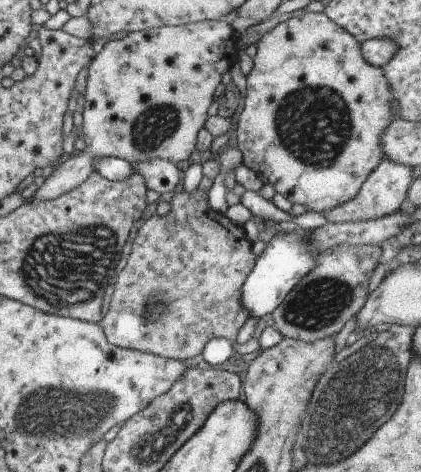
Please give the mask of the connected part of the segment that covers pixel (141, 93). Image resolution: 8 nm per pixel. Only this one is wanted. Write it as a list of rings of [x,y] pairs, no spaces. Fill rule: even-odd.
[[[224,19],[219,21],[196,21],[176,26],[163,26],[158,28],[149,28],[146,30],[136,31],[135,33],[127,34],[124,38],[108,40],[101,50],[91,60],[87,68],[87,83],[84,94],[84,109],[82,110],[82,132],[85,148],[80,151],[78,156],[74,156],[70,160],[62,159],[51,171],[50,176],[44,179],[42,185],[39,186],[35,193],[34,198],[39,201],[49,201],[58,198],[60,195],[66,194],[69,190],[76,188],[77,184],[80,184],[93,170],[93,164],[97,163],[98,159],[106,157],[116,157],[124,159],[125,161],[138,162],[148,159],[166,159],[171,163],[184,162],[194,150],[194,143],[196,140],[196,134],[198,130],[205,123],[208,118],[206,116],[206,109],[212,102],[212,93],[214,88],[220,82],[220,77],[224,72],[232,68],[232,64],[237,58],[236,49],[236,32],[230,27],[230,23],[227,23]]]

